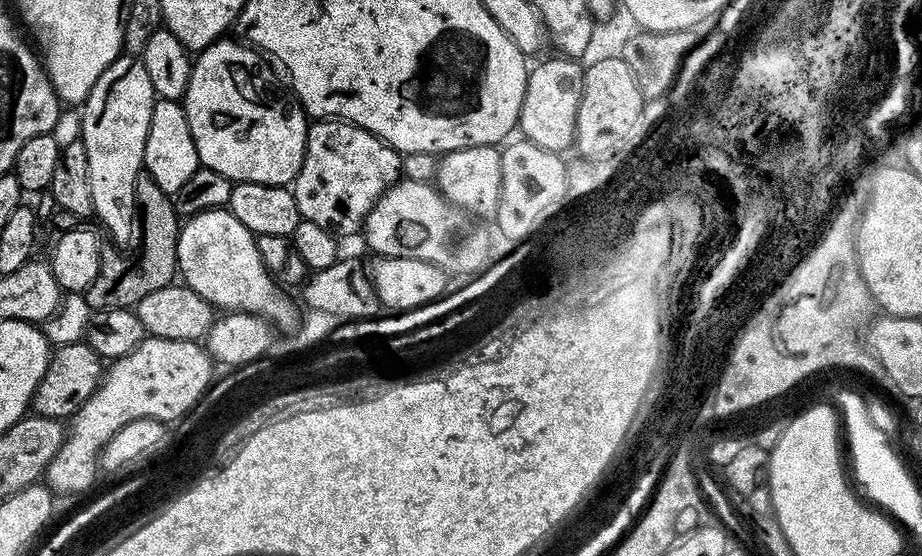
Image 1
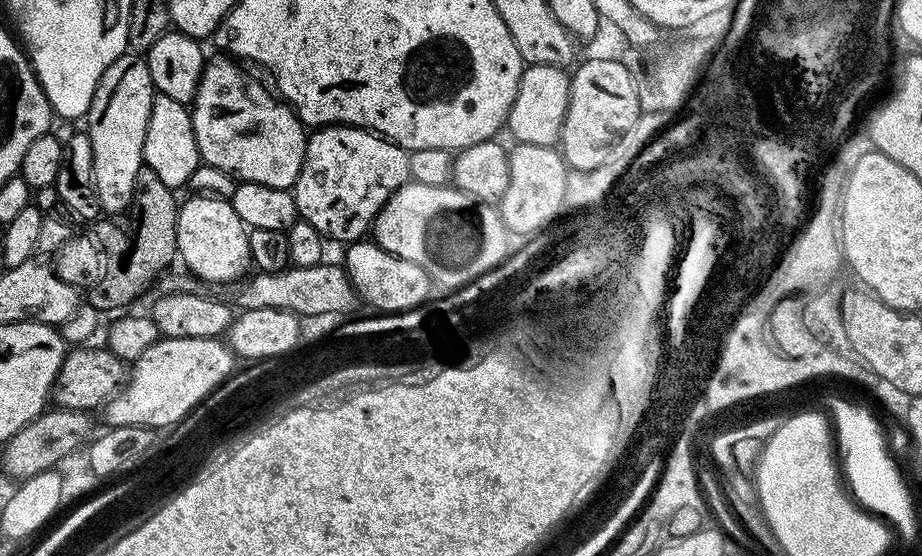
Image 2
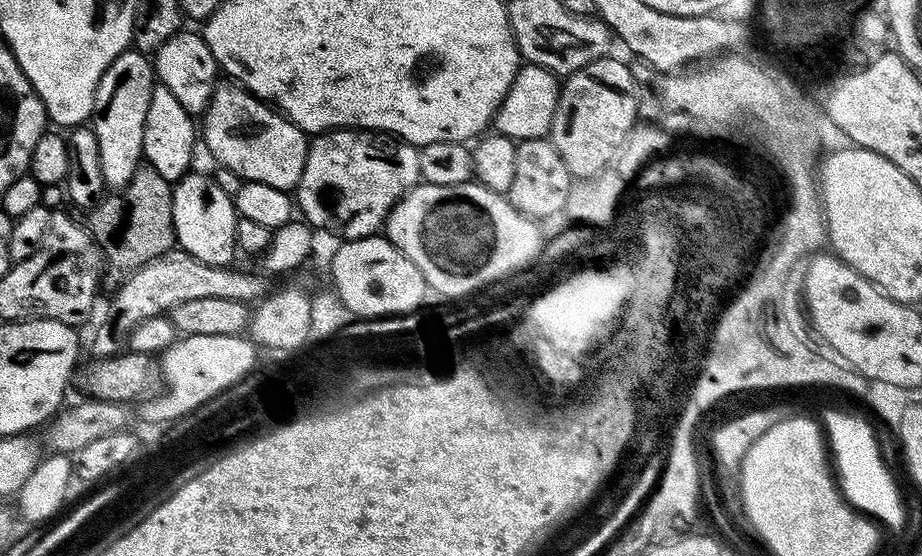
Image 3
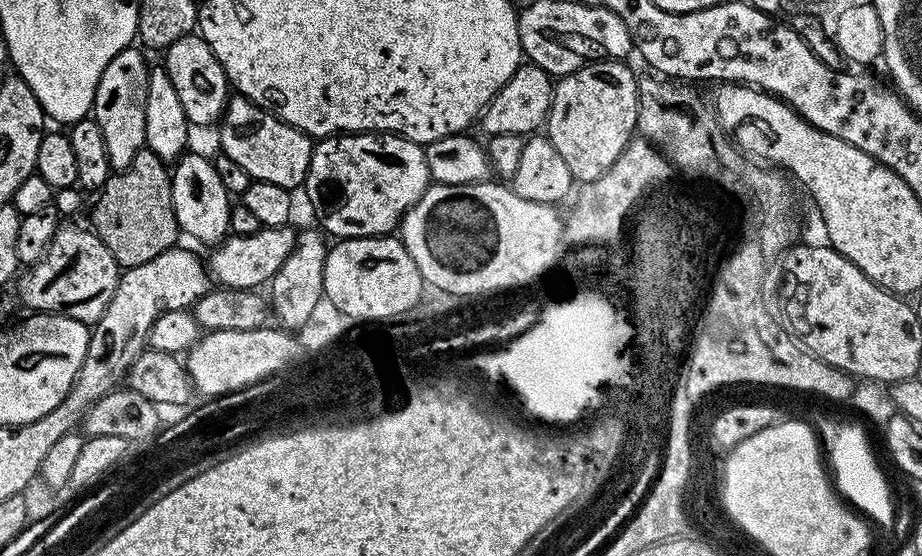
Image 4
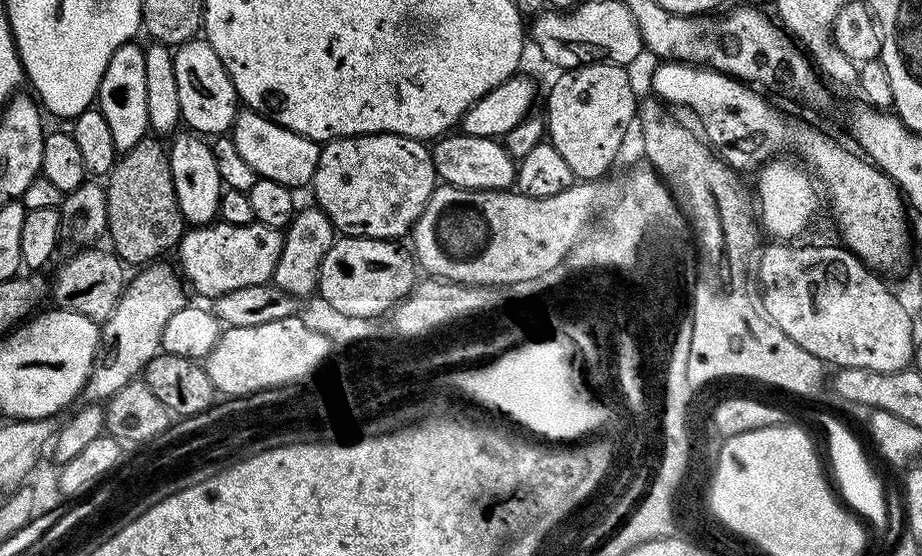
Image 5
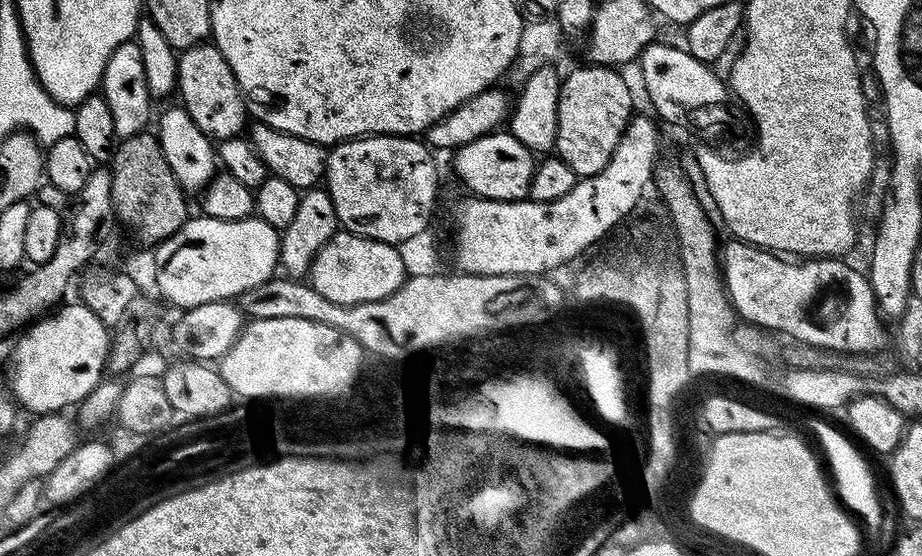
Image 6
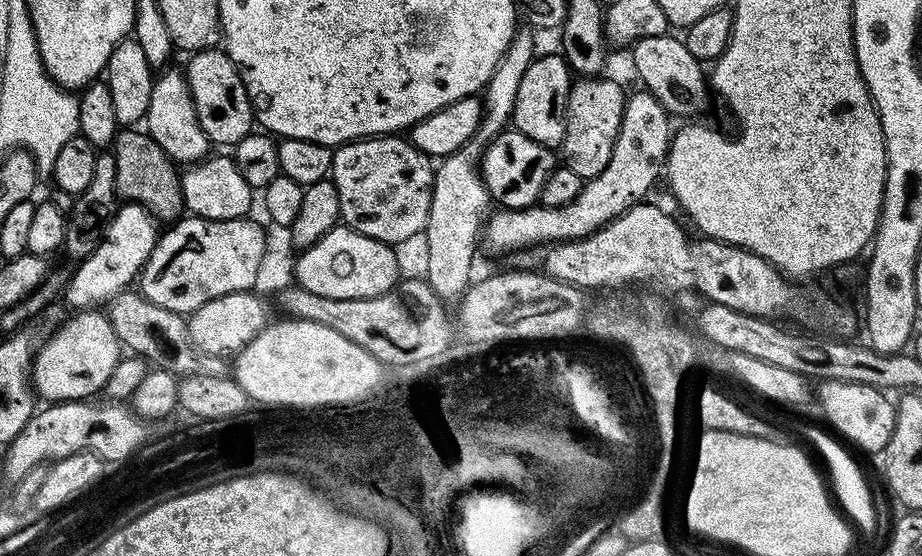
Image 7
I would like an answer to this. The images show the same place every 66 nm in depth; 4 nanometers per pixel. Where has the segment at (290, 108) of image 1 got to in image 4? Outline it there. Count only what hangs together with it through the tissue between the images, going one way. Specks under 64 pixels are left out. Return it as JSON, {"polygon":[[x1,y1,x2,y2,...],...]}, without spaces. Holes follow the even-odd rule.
{"polygon":[[239,94,229,95,224,115,218,121,219,128,219,151,228,156,230,162,238,162,238,166,242,166,242,170,246,170,253,180,274,182,274,186,289,190,299,189,303,185,312,157,313,137,285,124,274,113]]}

